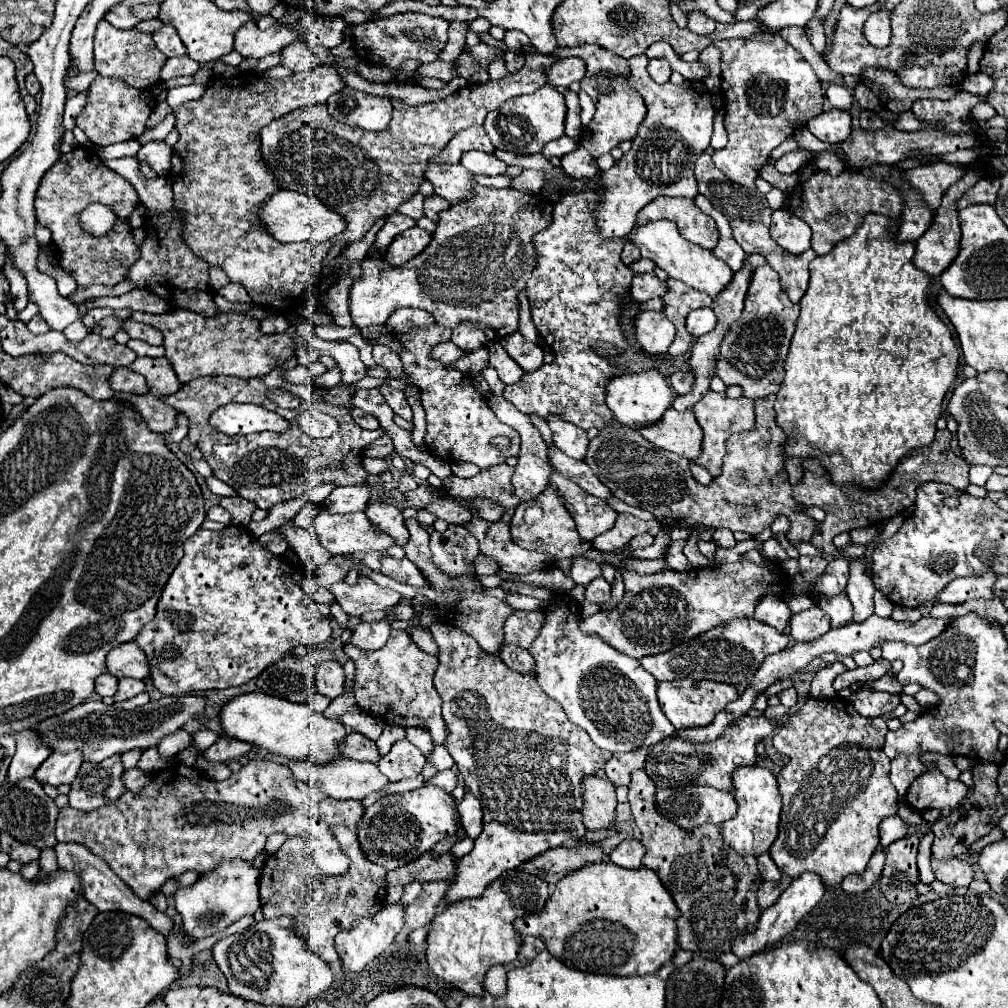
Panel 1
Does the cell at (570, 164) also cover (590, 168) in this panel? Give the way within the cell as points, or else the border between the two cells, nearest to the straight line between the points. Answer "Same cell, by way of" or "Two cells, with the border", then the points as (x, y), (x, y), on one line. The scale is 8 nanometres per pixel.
Same cell, by way of (580, 168)

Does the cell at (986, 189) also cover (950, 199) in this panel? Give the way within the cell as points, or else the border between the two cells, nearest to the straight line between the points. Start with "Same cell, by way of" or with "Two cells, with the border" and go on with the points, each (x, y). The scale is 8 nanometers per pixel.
Two cells, with the border (958, 211), (956, 207), (957, 200), (970, 187), (973, 187), (981, 177)

